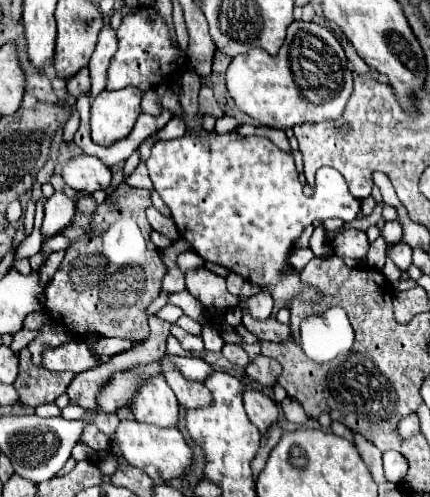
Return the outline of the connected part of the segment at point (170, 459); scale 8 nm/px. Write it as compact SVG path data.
M122 419L110 443L120 449L122 457L130 465L142 469L154 481L170 481L174 477L180 477L188 469L192 459L192 451L178 429L164 429L150 423L140 423L136 419Z

